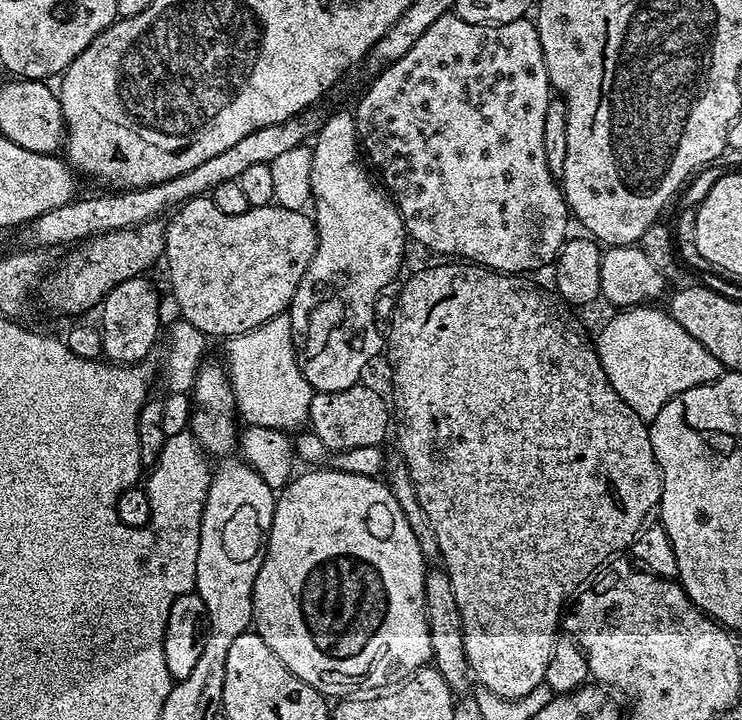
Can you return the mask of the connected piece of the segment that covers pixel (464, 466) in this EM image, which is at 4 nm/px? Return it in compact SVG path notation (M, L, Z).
M440 263L444 264L424 268L405 282L396 300L392 333L386 336L388 356L392 359L392 384L396 387L394 416L400 419L398 452L410 470L418 502L422 502L422 510L426 510L432 540L440 547L440 556L444 559L442 568L448 573L454 599L461 612L466 658L475 683L477 680L480 688L488 688L507 700L522 698L522 694L530 694L534 686L544 683L546 666L550 666L550 654L555 650L558 639L556 628L558 632L566 605L601 564L623 553L639 537L649 519L648 511L659 505L660 468L656 465L654 450L650 446L648 424L641 416L634 414L626 402L622 402L618 390L610 386L606 370L602 370L602 362L589 333L580 336L576 320L572 320L572 316L568 316L568 312L564 312L564 308L560 308L552 296L544 296L544 292L532 280L519 291L517 280L488 276L488 271L478 264Z

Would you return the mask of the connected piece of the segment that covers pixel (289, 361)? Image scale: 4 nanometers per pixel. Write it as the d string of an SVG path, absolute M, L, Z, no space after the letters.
M280 312L274 318L267 320L262 326L258 326L254 330L250 330L246 334L238 334L237 336L227 337L223 341L224 344L224 360L226 371L228 374L228 385L232 387L232 393L236 399L236 411L239 419L248 426L266 426L270 430L285 432L287 434L294 433L295 428L305 427L308 424L308 415L310 414L310 402L312 401L313 389L310 382L306 382L306 378L302 374L302 370L298 366L298 358L296 357L296 347L292 341L292 318L288 312Z

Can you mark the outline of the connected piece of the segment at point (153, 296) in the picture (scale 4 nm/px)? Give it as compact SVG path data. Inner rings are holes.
M135 276L126 278L126 282L118 282L118 286L114 286L114 290L110 290L104 297L99 312L104 319L98 324L104 356L113 364L125 366L144 362L151 354L156 344L156 335L160 332L160 296L148 278Z

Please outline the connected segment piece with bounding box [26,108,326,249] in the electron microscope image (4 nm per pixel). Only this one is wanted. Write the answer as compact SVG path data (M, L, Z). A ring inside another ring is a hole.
M319 108L305 109L296 116L286 118L282 122L274 122L270 126L262 126L254 130L254 134L246 134L242 142L234 142L230 150L222 150L222 154L214 154L202 166L194 166L194 170L186 170L186 174L178 174L178 178L170 178L166 182L151 184L145 188L130 188L116 190L112 196L88 196L85 200L73 198L66 206L58 206L27 225L28 240L37 249L46 244L75 245L94 236L101 236L104 232L113 232L123 228L136 228L151 220L163 217L167 208L173 209L196 196L211 194L219 183L227 180L239 181L242 170L259 164L271 164L278 154L285 150L294 150L294 146L308 144L323 126L326 119L325 112ZM76 240L76 241L75 241ZM40 247L40 248L39 248Z

